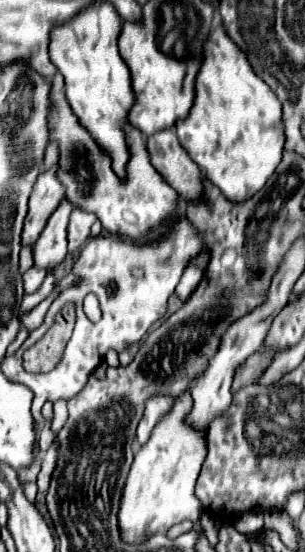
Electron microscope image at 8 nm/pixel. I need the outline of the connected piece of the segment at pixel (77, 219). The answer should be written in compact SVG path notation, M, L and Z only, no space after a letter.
M80 208L72 210L70 224L68 224L68 252L78 250L90 236L90 226L96 222L96 214L84 212Z

